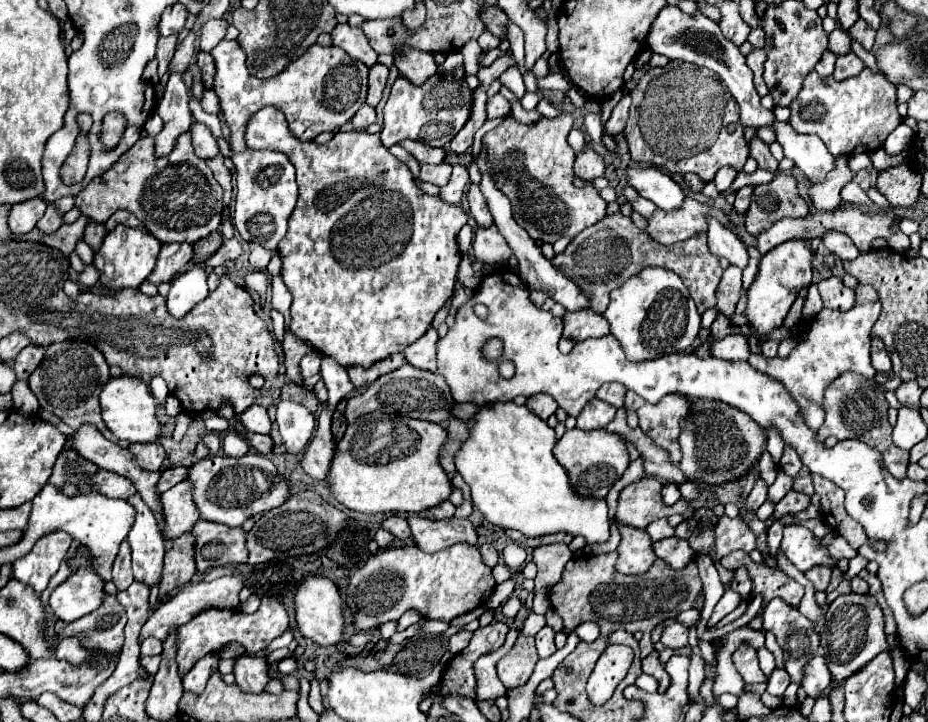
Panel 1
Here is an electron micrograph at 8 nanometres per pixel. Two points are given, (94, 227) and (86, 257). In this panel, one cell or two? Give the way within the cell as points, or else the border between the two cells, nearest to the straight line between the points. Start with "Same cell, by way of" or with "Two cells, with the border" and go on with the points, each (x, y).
Two cells, with the border (82, 238), (85, 239), (85, 242), (87, 242), (87, 244), (89, 244), (89, 246), (91, 246), (91, 248), (95, 251)

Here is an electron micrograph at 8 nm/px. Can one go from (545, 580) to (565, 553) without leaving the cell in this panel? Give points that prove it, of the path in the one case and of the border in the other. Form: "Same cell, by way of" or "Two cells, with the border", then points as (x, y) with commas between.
Same cell, by way of (554, 567)

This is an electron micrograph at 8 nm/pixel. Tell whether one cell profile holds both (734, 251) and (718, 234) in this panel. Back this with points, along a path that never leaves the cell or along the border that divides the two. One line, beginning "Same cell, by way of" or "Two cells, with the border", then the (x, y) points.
Same cell, by way of (735, 247)

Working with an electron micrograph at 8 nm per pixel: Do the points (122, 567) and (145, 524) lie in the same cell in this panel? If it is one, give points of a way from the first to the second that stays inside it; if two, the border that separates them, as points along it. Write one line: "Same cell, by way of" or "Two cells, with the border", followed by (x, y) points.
Two cells, with the border (126, 539), (129, 543), (129, 546), (131, 547), (132, 552), (132, 571), (134, 581)

